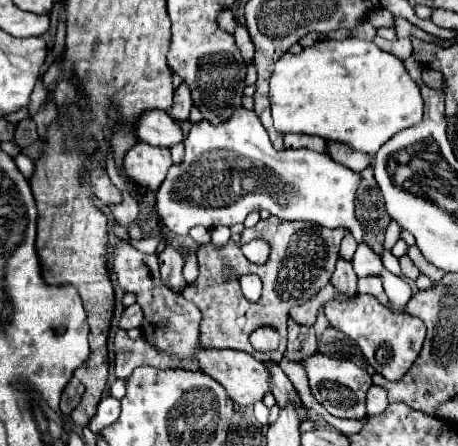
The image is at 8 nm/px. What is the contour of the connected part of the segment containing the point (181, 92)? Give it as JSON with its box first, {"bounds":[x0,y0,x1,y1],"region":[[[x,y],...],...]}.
{"bounds":[169,82,193,122],"region":[[[181,82],[181,86],[175,88],[175,102],[173,102],[169,114],[171,114],[173,120],[179,120],[179,122],[181,122],[181,120],[189,118],[189,110],[191,110],[191,106],[193,106],[191,92],[187,90],[187,84]]]}

